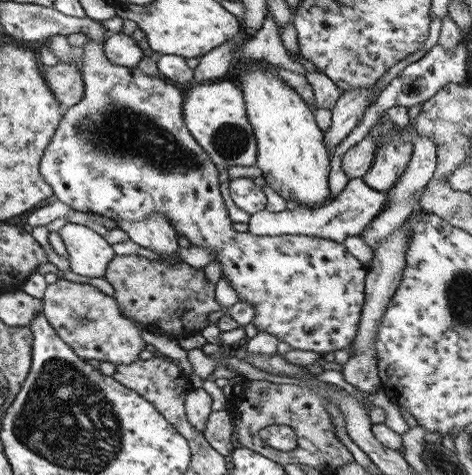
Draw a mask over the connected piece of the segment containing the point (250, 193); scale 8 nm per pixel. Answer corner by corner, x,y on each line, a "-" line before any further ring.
246,177
232,178
228,184
228,191
234,205
246,211
248,215
264,210
266,197
256,180

